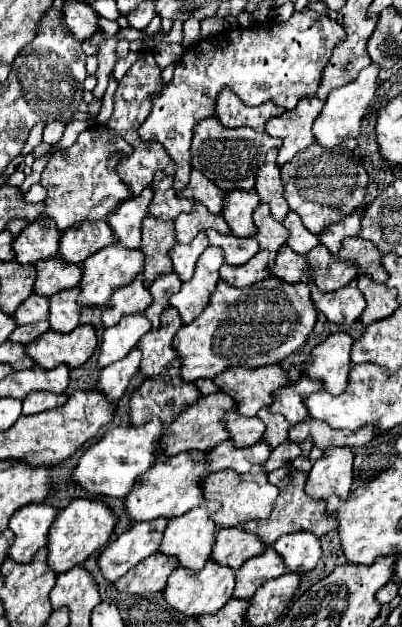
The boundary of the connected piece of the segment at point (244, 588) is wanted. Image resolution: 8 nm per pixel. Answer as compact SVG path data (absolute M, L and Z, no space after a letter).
M266 548L266 552L262 552L256 558L250 558L236 570L236 588L232 596L240 600L250 600L264 582L268 582L270 578L278 578L282 574L284 564L280 564L276 550Z

